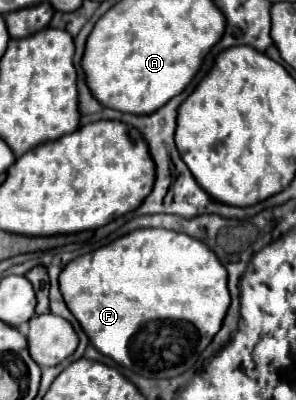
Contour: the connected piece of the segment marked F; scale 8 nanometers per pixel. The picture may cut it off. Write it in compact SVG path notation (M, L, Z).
M144 228L144 230L134 230L90 254L78 256L74 258L62 272L60 272L60 292L64 296L64 302L68 306L68 310L74 314L74 318L80 322L82 330L86 332L86 336L90 338L90 344L104 356L110 356L114 362L118 362L124 368L130 368L132 372L136 372L138 376L144 378L174 378L180 376L184 370L188 370L190 366L194 366L194 362L198 360L200 352L212 342L214 334L220 330L222 320L226 316L226 310L230 306L230 294L226 288L226 270L224 266L218 262L216 254L212 250L208 250L208 246L204 246L200 240L188 236L188 234L180 234L180 232L170 232L170 230L162 230L162 228Z

